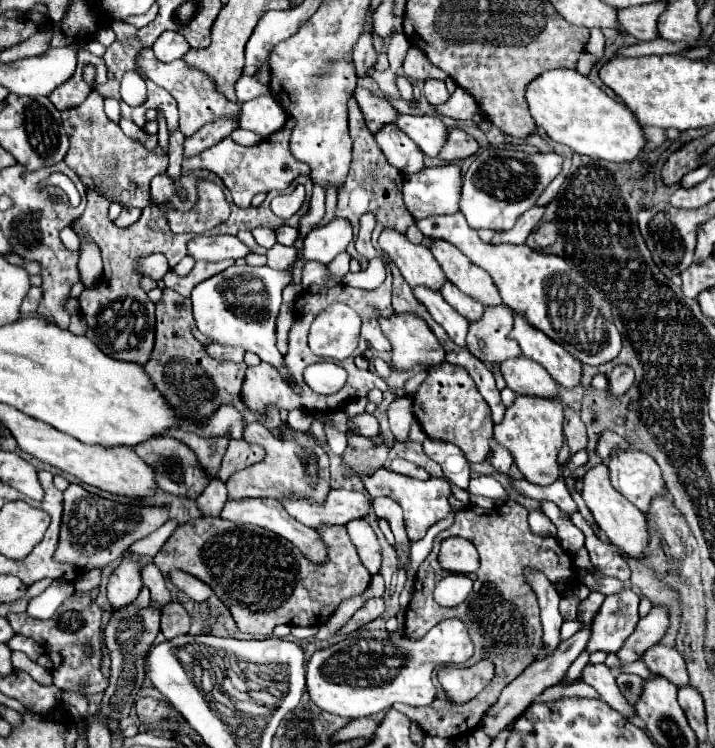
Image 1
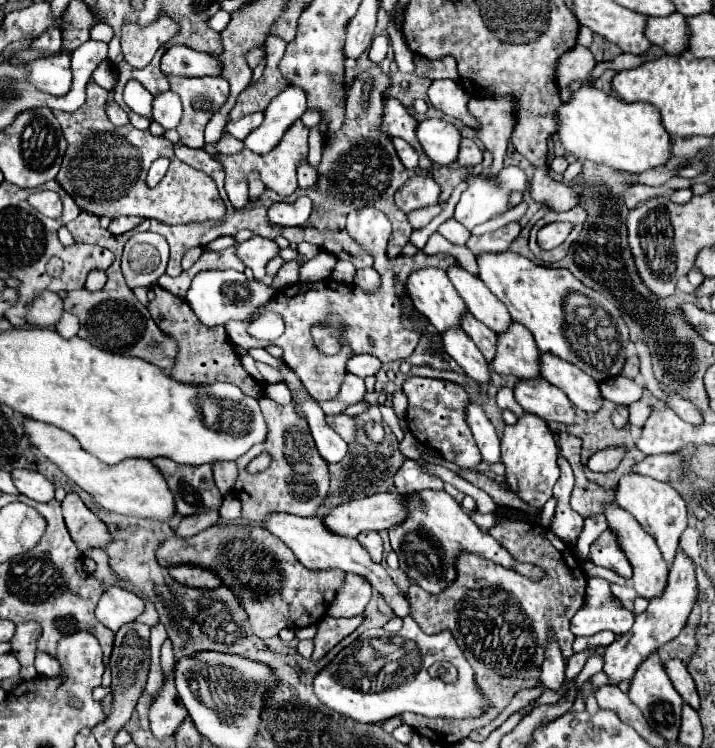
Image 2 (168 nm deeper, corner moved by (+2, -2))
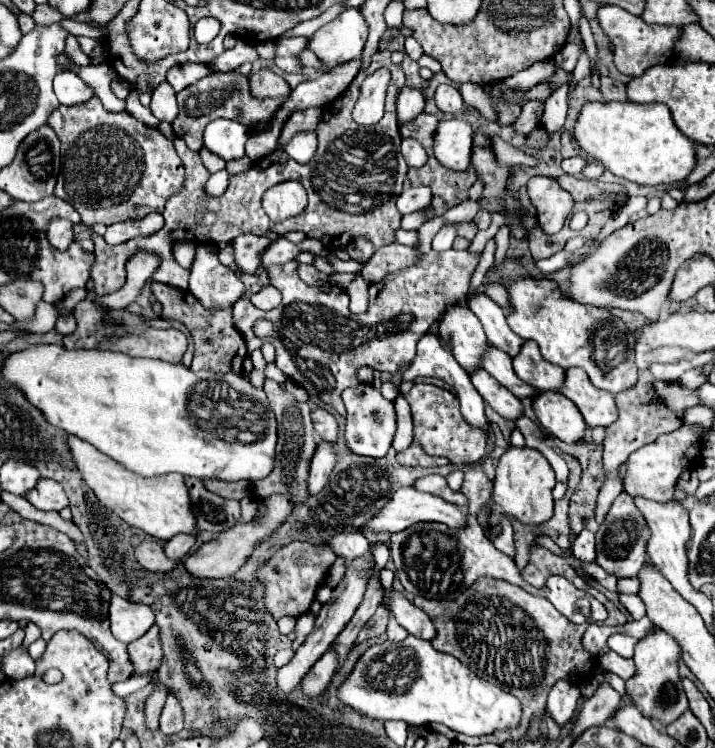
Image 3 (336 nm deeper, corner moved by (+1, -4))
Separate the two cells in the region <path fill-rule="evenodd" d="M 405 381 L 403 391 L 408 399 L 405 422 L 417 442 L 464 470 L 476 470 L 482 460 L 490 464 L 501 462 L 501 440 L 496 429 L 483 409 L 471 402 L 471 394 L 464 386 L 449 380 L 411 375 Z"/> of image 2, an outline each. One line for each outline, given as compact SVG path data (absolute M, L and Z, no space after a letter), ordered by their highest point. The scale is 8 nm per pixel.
M409 375L405 381L403 391L408 399L405 416L408 431L412 432L417 442L444 460L464 470L476 470L483 459L465 415L471 404L471 394L464 386L449 380Z
M471 402L465 415L482 459L490 464L501 462L501 440L493 424L484 415L483 409L475 402Z

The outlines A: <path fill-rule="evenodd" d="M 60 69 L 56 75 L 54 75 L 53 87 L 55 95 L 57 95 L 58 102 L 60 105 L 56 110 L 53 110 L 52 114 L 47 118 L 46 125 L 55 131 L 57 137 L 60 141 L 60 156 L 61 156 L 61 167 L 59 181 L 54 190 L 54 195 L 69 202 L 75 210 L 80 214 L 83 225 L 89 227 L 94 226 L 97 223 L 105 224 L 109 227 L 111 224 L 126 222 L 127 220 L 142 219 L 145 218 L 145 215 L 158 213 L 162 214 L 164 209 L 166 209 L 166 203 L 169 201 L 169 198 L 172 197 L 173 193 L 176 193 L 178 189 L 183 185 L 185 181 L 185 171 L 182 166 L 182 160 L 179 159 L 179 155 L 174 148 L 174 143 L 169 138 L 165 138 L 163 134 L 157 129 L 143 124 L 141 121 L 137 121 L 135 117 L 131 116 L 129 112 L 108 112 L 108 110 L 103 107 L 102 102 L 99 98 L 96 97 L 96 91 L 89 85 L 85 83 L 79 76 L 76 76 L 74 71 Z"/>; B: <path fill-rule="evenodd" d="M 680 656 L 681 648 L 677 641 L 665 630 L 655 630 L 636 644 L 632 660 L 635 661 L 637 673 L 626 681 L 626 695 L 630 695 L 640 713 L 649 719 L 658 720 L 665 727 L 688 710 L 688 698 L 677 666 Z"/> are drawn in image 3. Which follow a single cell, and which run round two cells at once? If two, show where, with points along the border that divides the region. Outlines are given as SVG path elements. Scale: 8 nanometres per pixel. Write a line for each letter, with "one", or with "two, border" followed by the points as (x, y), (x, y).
A: two, border (95, 95), (76, 104), (60, 105)
B: one

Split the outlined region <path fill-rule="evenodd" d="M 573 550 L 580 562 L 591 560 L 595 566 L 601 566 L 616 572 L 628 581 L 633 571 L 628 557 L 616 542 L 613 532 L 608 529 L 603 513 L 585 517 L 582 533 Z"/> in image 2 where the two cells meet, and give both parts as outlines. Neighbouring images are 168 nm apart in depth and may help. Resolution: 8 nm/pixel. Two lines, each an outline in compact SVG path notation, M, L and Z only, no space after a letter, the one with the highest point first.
M603 513L585 517L582 533L573 547L580 562L586 562L589 559L589 548L592 542L596 541L600 533L605 532L607 529L608 524Z
M609 529L601 532L598 539L592 542L589 548L589 560L595 566L610 569L628 581L632 578L633 571L628 557L622 552L613 532Z

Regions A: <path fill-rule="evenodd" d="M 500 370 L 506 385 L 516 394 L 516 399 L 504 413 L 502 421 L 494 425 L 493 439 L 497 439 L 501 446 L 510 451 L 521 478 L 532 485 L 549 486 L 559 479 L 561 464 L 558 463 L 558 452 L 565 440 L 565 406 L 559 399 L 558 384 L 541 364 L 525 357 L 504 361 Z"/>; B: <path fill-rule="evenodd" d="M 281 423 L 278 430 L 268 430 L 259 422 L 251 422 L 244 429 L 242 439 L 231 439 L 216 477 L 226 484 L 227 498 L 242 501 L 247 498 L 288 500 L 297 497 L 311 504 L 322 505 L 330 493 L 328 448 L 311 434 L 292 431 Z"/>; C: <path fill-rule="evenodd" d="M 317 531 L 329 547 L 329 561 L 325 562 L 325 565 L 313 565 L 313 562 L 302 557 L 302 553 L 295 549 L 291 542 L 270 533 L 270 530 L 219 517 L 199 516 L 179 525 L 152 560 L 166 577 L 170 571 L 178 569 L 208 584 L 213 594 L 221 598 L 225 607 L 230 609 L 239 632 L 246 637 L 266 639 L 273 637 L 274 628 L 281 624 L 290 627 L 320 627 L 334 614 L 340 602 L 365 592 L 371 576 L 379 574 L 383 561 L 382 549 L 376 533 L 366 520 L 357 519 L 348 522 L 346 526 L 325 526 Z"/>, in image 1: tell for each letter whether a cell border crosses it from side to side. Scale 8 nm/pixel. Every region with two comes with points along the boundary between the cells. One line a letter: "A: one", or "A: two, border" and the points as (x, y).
A: two, border (516, 395), (537, 397), (558, 399)
B: two, border (242, 439), (260, 445), (265, 455), (259, 462), (239, 469), (224, 482)
C: two, border (345, 526), (347, 536), (357, 552), (361, 565), (371, 575)

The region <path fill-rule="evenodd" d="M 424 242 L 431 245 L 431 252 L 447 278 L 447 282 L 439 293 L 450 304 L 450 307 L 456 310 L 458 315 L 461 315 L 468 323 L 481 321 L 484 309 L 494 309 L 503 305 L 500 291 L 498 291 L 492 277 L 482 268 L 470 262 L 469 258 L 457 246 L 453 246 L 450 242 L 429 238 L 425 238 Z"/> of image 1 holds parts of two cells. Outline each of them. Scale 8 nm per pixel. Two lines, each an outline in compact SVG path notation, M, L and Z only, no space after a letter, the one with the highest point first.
M425 238L424 242L431 245L431 252L444 271L447 281L452 282L463 294L481 302L485 309L494 309L503 305L500 291L492 277L470 262L457 246L429 238Z
M445 282L445 285L442 286L439 293L450 304L450 307L456 310L458 315L461 315L468 323L481 321L485 309L482 303L467 297L452 282Z

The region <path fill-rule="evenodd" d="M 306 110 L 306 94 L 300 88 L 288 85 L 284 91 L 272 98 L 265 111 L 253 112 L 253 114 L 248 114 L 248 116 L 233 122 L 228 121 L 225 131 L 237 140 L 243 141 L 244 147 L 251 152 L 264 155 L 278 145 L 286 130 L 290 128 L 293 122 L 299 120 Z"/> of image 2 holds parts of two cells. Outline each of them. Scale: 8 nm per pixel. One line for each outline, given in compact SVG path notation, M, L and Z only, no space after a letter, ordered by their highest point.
M288 85L268 104L263 124L244 137L244 147L255 154L270 152L306 110L306 94L300 88Z
M265 111L253 112L253 114L248 114L240 120L235 120L233 122L228 121L225 126L225 131L229 132L229 135L234 136L237 140L244 140L245 136L248 136L249 132L259 128L265 118Z

